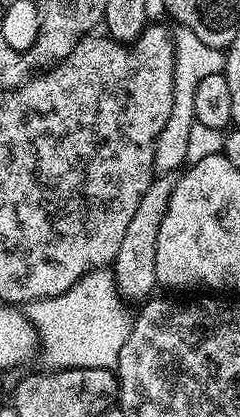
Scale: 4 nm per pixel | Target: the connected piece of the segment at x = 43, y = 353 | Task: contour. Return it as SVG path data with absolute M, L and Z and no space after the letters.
M107 268L92 270L62 295L31 302L26 312L40 337L39 360L44 360L49 370L115 370L122 343L132 330L133 318L130 313L128 317L124 305L125 298L120 296Z

